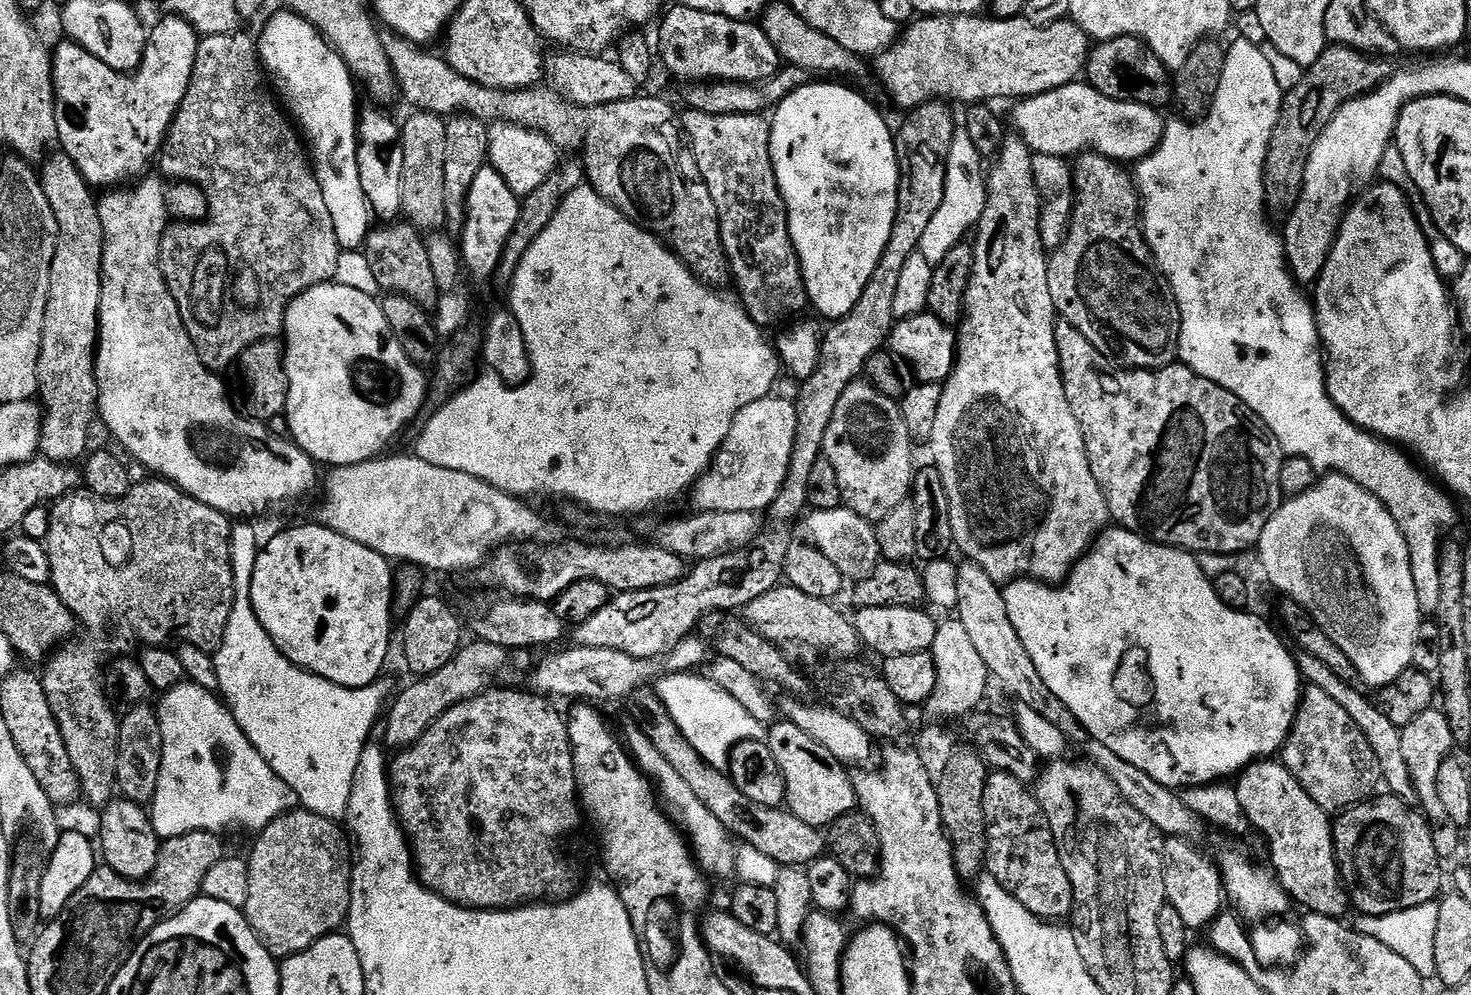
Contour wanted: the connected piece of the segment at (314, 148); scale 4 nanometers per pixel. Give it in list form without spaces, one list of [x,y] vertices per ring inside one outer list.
[[[279,11],[265,22],[264,33],[258,36],[260,63],[273,77],[277,76],[274,84],[286,101],[287,111],[295,117],[303,135],[310,141],[310,159],[322,186],[322,198],[326,198],[330,218],[334,218],[334,234],[338,234],[341,249],[363,249],[374,216],[362,190],[356,157],[358,107],[356,88],[352,85],[354,77],[340,53],[311,22],[297,12]]]

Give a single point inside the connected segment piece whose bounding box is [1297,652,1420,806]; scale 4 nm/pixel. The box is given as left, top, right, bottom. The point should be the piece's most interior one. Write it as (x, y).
(1385, 737)

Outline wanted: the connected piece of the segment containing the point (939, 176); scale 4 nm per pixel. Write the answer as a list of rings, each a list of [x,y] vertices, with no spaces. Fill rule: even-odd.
[[[925,102],[919,108],[913,108],[907,113],[908,121],[901,126],[896,136],[896,152],[900,156],[900,189],[898,190],[898,210],[894,214],[894,230],[890,230],[890,242],[886,242],[886,250],[882,250],[882,258],[878,258],[878,266],[874,274],[870,274],[870,282],[866,282],[866,290],[862,290],[862,298],[850,310],[850,314],[839,317],[832,329],[823,333],[820,341],[820,361],[810,374],[810,378],[803,381],[800,387],[800,400],[795,401],[796,406],[796,433],[794,434],[794,454],[790,458],[790,470],[778,498],[772,503],[771,509],[780,512],[796,512],[810,500],[812,487],[812,471],[819,460],[822,459],[826,426],[830,426],[830,418],[834,414],[834,406],[842,396],[842,390],[848,383],[857,379],[865,371],[868,360],[875,352],[885,347],[886,341],[891,337],[894,327],[892,315],[898,312],[896,295],[898,282],[902,279],[902,270],[906,267],[906,258],[916,252],[922,242],[922,234],[926,234],[926,226],[930,218],[937,216],[938,206],[942,204],[942,194],[946,190],[946,170],[948,169],[948,155],[952,149],[952,139],[958,131],[958,124],[952,121],[952,112],[944,102]]]

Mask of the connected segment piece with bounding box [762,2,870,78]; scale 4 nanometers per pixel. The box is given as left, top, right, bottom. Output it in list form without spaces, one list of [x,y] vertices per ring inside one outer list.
[[[769,3],[762,16],[762,27],[766,35],[770,38],[773,46],[780,51],[781,57],[783,57],[787,63],[789,60],[792,64],[801,64],[802,67],[809,68],[812,72],[837,72],[837,74],[840,75],[837,77],[840,78],[848,78],[844,76],[864,76],[868,70],[870,72],[870,64],[864,61],[867,59],[865,59],[861,53],[851,52],[846,46],[842,46],[842,42],[838,42],[832,38],[830,34],[824,34],[822,30],[816,30],[814,26],[810,26],[794,11],[791,3]]]

